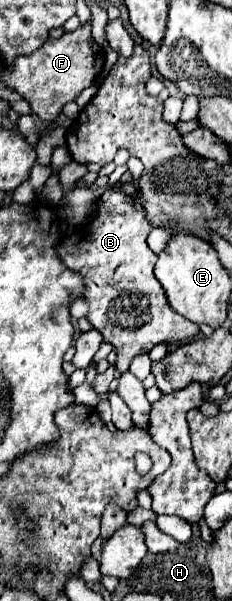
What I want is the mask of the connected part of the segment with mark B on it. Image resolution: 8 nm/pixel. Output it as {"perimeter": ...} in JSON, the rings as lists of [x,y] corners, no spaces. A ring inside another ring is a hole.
{"perimeter":[[[106,187],[98,199],[96,215],[78,227],[78,231],[64,237],[58,247],[66,267],[86,277],[86,319],[102,333],[104,341],[116,347],[116,369],[120,373],[128,369],[134,355],[150,351],[158,343],[188,343],[200,333],[196,323],[172,311],[162,285],[154,277],[158,255],[146,243],[150,231],[152,225],[146,219],[146,211],[132,193],[122,187]]]}

